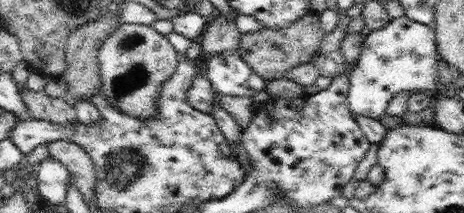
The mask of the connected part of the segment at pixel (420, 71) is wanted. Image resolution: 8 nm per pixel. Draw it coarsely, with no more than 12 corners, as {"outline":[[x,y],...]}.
{"outline":[[392,18],[363,39],[352,115],[442,93],[434,28]]}

